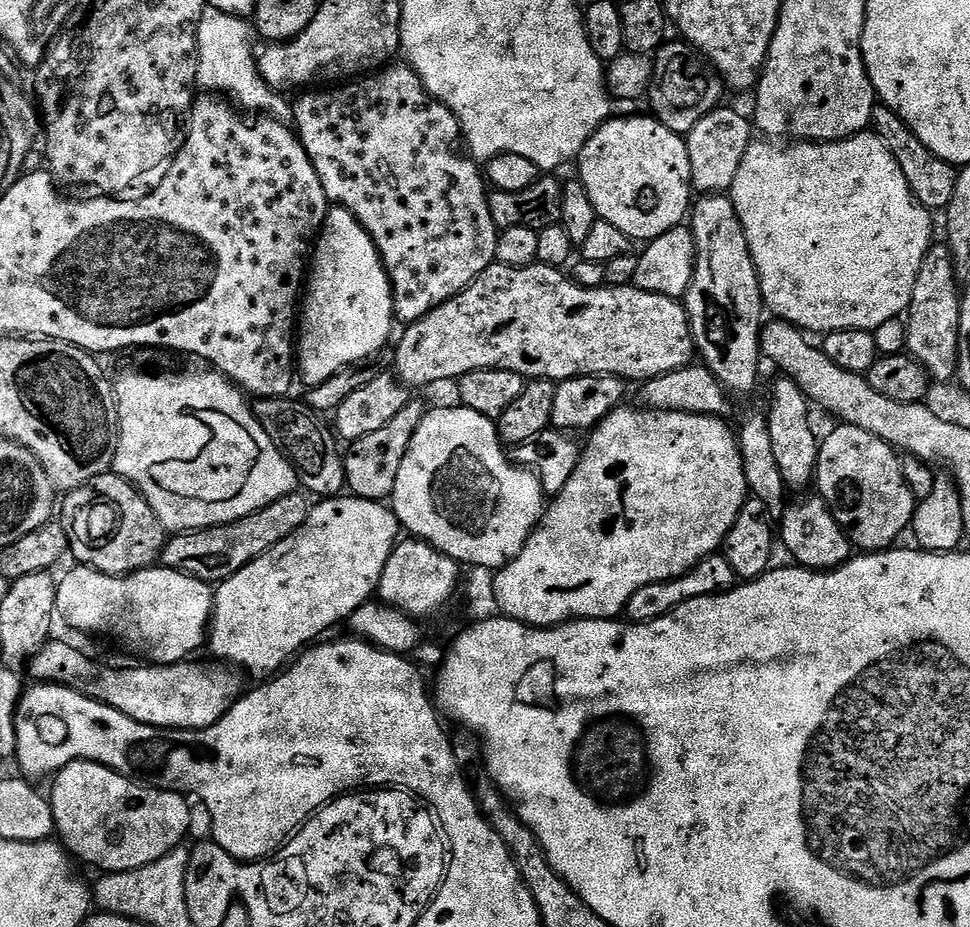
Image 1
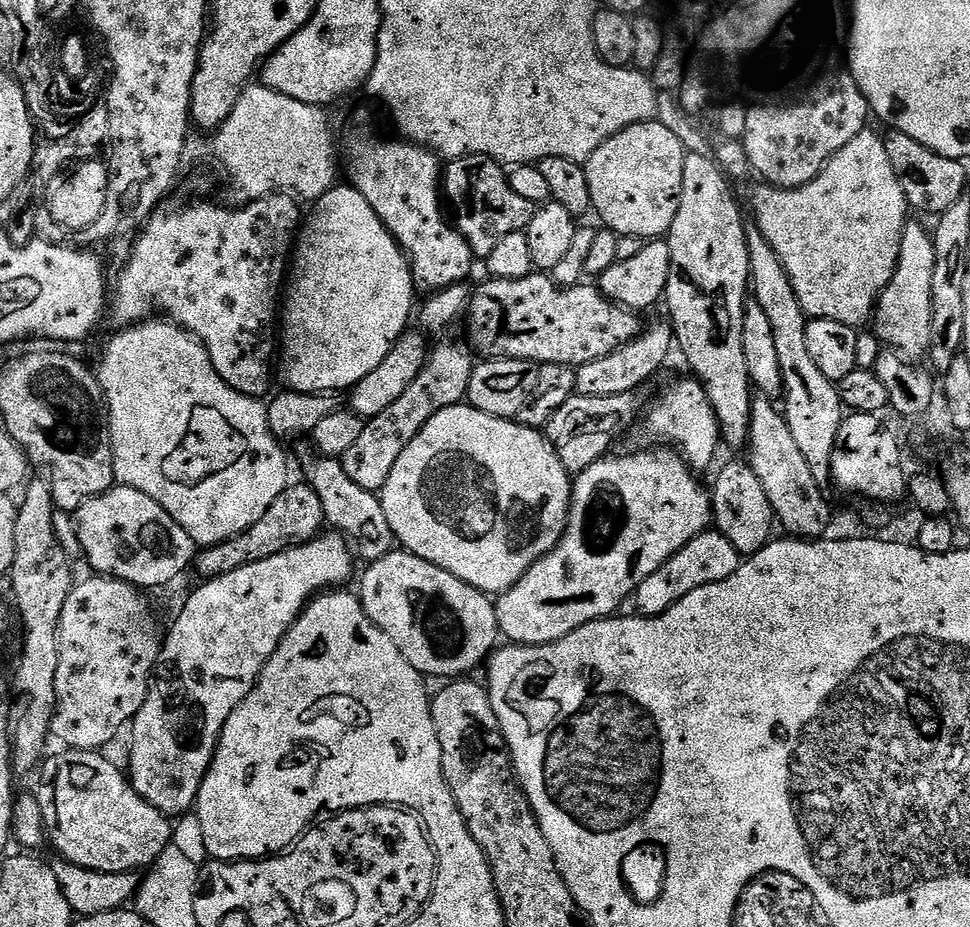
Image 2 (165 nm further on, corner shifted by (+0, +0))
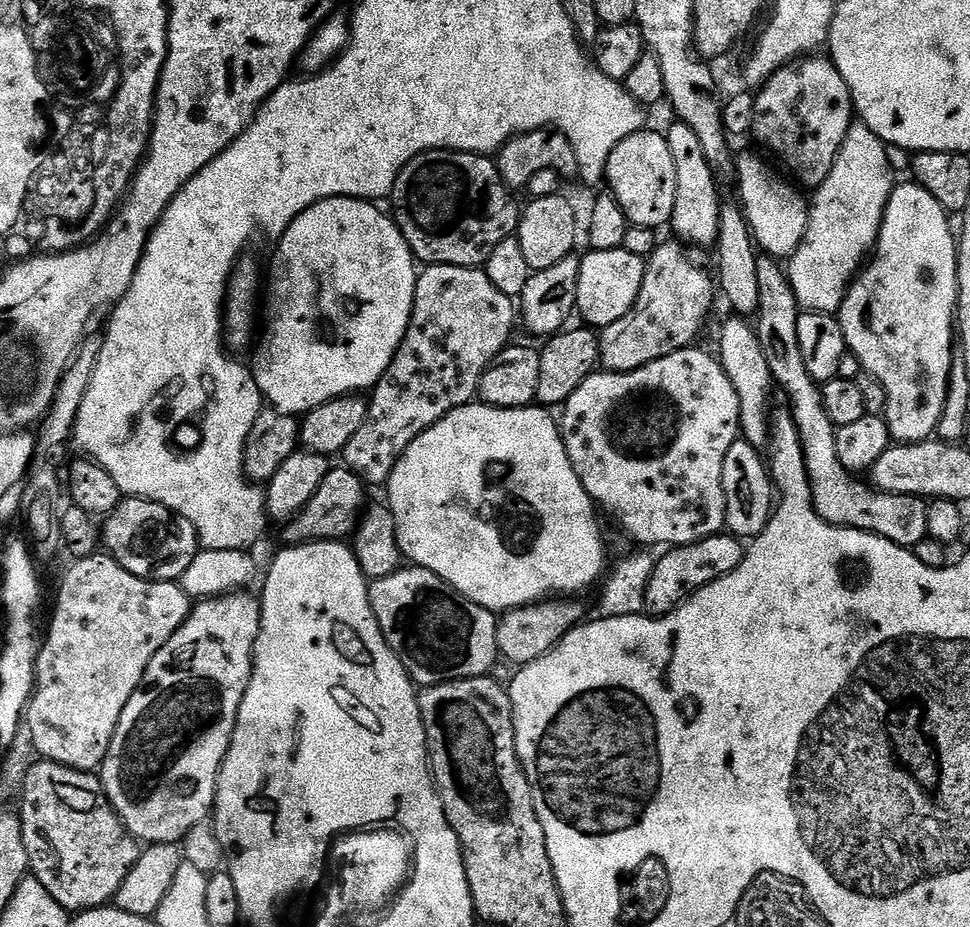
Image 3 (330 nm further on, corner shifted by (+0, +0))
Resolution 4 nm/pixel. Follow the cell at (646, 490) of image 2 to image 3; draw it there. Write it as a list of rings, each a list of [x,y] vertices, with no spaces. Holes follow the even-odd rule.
[[[548,598],[504,612],[496,625],[499,655],[515,666],[532,664],[538,657],[545,656],[568,631],[585,619],[583,606],[575,602],[572,598]]]

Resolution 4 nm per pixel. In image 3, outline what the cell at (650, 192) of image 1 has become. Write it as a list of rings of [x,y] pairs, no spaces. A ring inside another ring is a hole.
[[[641,130],[630,134],[630,138],[622,138],[618,146],[614,146],[614,154],[610,154],[605,168],[607,191],[622,206],[629,225],[637,224],[653,230],[667,225],[674,214],[674,202],[678,198],[678,170],[674,170],[674,154],[670,154],[667,135],[663,131],[648,132]]]

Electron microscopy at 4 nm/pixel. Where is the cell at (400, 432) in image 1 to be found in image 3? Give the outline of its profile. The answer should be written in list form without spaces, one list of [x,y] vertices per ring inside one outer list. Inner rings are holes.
[[[427,265],[416,278],[416,297],[406,334],[386,374],[382,374],[375,388],[371,389],[366,422],[362,422],[362,426],[354,433],[354,438],[346,442],[342,453],[343,467],[358,474],[367,485],[387,485],[406,446],[410,446],[410,442],[414,442],[418,434],[430,430],[430,426],[434,426],[455,408],[473,403],[480,391],[482,374],[492,363],[492,359],[509,347],[515,324],[518,324],[518,308],[513,297],[502,294],[502,290],[498,290],[498,286],[490,282],[483,267]]]

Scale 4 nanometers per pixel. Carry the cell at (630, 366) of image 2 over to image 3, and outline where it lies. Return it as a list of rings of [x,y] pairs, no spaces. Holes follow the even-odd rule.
[[[680,242],[661,243],[647,257],[642,278],[642,290],[634,306],[618,322],[606,326],[599,333],[599,367],[605,372],[633,372],[658,358],[666,358],[683,348],[697,343],[696,335],[708,320],[712,308],[714,280],[704,268],[699,268],[687,256],[685,245]]]

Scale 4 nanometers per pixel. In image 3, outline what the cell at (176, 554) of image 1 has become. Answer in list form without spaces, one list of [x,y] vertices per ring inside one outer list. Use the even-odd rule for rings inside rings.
[[[343,466],[329,467],[326,478],[322,478],[322,486],[318,486],[314,498],[306,502],[306,506],[293,520],[283,525],[283,543],[291,546],[293,544],[313,544],[316,540],[343,541],[351,537],[366,508],[364,490],[366,490],[366,484],[358,474],[354,474]]]

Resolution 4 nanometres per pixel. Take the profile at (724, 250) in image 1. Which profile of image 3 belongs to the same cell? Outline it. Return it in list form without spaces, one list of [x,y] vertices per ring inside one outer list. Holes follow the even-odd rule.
[[[672,122],[666,128],[670,154],[674,154],[674,170],[678,170],[678,198],[674,202],[674,214],[670,228],[676,231],[675,239],[685,245],[715,245],[718,226],[720,225],[720,206],[722,197],[716,189],[717,173],[712,171],[710,162],[706,162],[706,154],[702,151],[702,142],[694,135],[690,126]]]

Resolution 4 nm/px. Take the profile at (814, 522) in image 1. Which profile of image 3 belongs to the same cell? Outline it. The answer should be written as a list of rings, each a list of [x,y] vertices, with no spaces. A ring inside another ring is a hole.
[[[731,319],[720,328],[718,359],[724,367],[724,373],[734,386],[734,394],[738,394],[739,435],[749,440],[756,448],[763,449],[770,440],[770,413],[774,408],[772,405],[774,381],[770,374],[770,366],[766,363],[766,354],[762,354],[762,342],[758,338],[755,327],[747,319]]]

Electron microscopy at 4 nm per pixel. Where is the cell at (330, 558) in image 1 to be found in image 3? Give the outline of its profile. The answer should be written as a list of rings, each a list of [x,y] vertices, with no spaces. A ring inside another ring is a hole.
[[[243,591],[233,592],[230,596],[213,596],[211,600],[201,600],[193,607],[191,614],[186,618],[186,622],[154,654],[138,690],[126,702],[126,710],[122,710],[122,718],[118,722],[118,730],[114,730],[114,738],[110,742],[110,750],[106,754],[104,763],[98,769],[98,775],[102,785],[102,791],[107,803],[112,805],[120,820],[127,826],[128,832],[136,837],[137,841],[149,844],[174,844],[183,841],[187,832],[198,822],[209,819],[216,803],[216,783],[220,777],[220,767],[228,753],[228,747],[234,734],[234,726],[238,718],[238,710],[242,706],[242,698],[246,694],[246,686],[252,677],[252,651],[256,645],[256,639],[260,633],[260,602],[254,595],[244,596]]]

